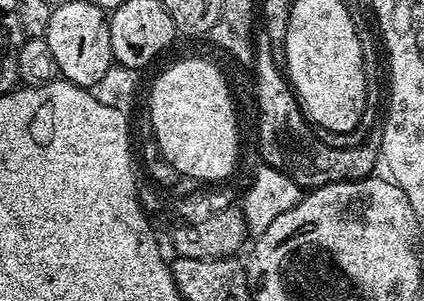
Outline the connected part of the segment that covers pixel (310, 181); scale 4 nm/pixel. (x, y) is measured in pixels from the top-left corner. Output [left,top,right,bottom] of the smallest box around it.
[254,31,382,191]

